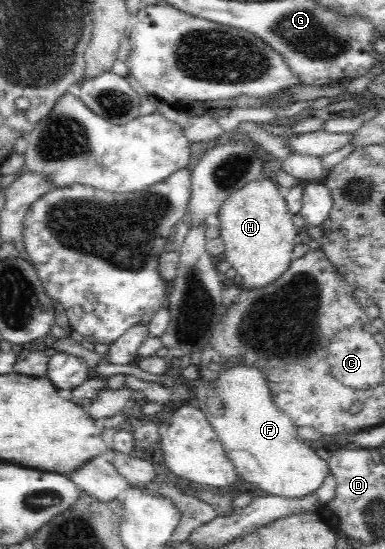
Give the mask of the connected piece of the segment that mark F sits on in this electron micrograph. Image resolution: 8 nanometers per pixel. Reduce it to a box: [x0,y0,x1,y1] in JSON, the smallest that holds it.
[191,363,330,499]

